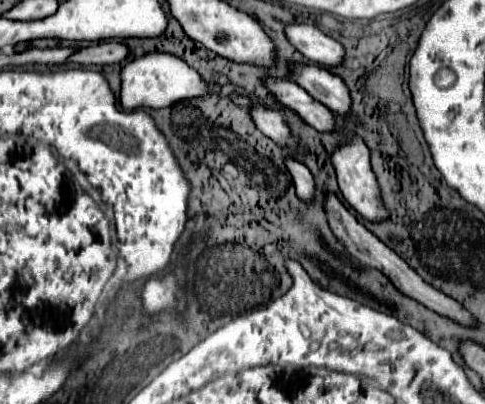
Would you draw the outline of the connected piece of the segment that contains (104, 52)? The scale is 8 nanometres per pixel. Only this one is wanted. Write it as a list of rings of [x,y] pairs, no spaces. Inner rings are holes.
[[[99,42],[95,46],[89,48],[81,48],[77,54],[73,54],[69,58],[69,62],[77,62],[77,64],[117,64],[123,62],[129,56],[129,48],[121,42]]]

